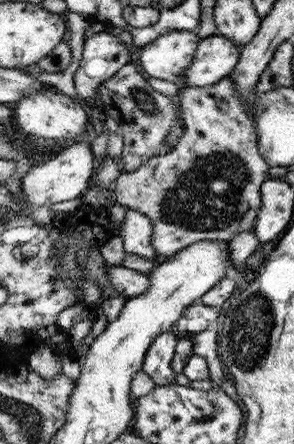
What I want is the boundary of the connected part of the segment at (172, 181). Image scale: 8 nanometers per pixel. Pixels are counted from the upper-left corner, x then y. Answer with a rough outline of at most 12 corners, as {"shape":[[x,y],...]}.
{"shape":[[225,77],[117,177],[163,259],[255,223],[269,165]]}

